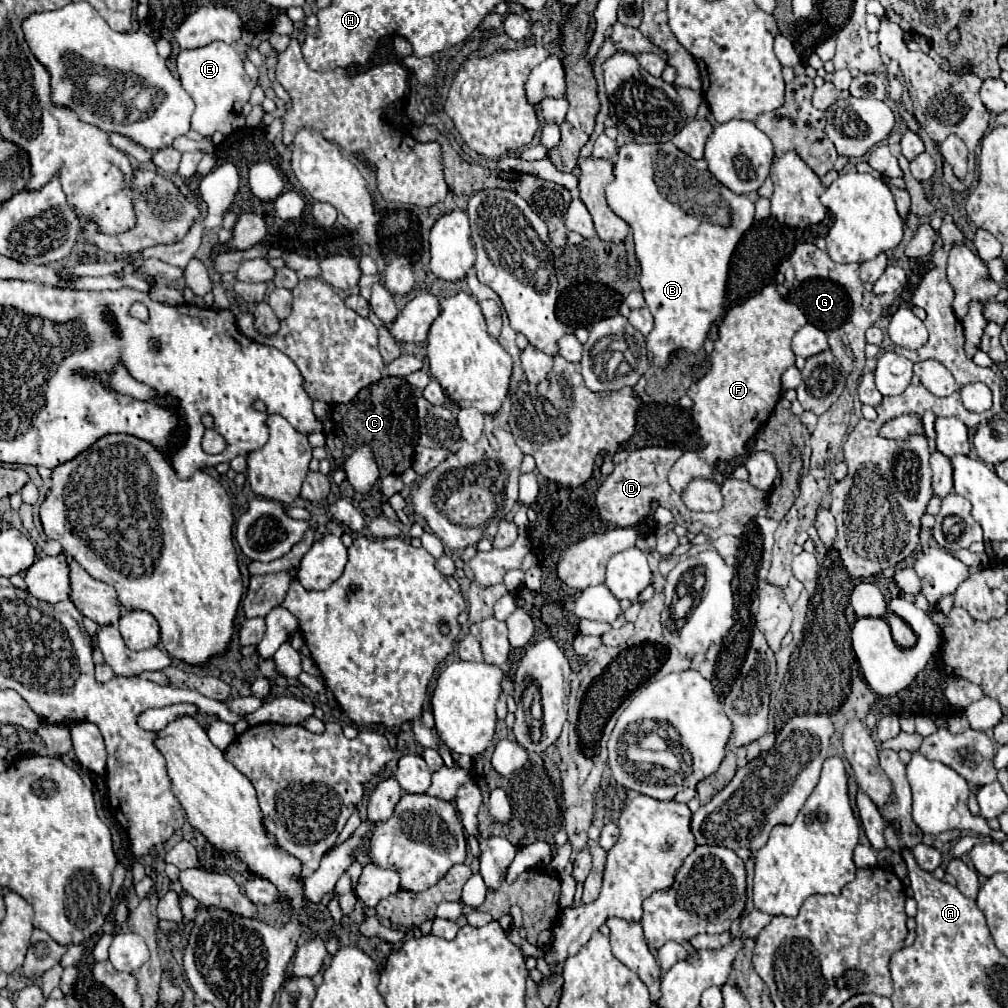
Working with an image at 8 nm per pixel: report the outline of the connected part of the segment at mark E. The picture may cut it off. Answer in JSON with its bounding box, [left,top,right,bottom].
[177,41,253,137]

